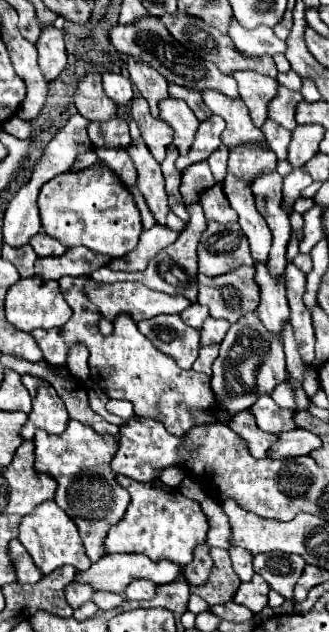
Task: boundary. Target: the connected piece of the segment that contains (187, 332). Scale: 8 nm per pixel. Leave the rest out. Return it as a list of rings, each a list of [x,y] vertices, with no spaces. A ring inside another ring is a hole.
[[[157,315],[157,317],[153,317],[153,319],[139,321],[137,325],[139,325],[141,333],[143,333],[159,351],[163,351],[165,355],[173,357],[175,363],[177,363],[181,369],[191,369],[191,365],[195,363],[197,353],[199,353],[199,331],[197,331],[197,329],[185,325],[179,315]]]

